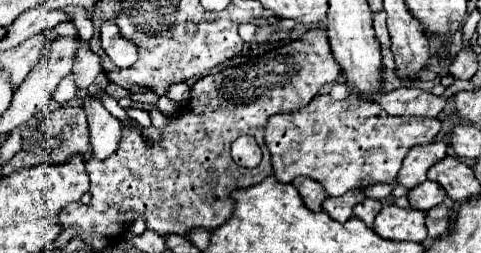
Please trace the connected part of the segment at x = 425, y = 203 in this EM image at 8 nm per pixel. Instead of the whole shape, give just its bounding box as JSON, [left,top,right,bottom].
[407,181,445,211]

